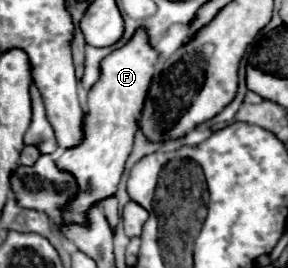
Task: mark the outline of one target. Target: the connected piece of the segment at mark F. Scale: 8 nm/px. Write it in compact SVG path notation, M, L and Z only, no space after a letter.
M138 27L132 39L112 51L100 63L100 79L88 91L84 105L82 141L76 147L64 149L60 157L60 169L74 173L80 195L64 209L64 221L86 221L86 209L92 203L116 193L116 185L124 171L124 163L132 151L134 135L138 131L138 119L144 109L144 101L154 77L154 65L158 63L158 51L150 45L144 27Z

